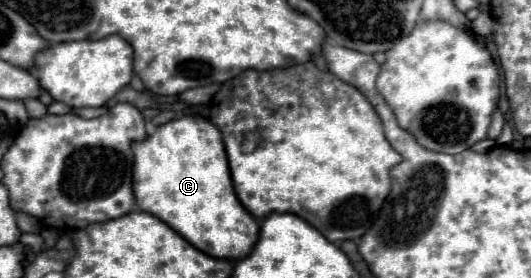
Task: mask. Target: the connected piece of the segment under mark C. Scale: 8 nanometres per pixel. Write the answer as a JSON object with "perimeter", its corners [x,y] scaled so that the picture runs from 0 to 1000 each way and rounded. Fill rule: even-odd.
{"perimeter":[[[352,414],[326,428],[299,450],[288,486],[266,507],[250,507],[250,701],[266,759],[311,795],[322,824],[341,838],[341,853],[348,853],[363,888],[379,896],[394,924],[454,932],[469,917],[484,867],[488,802],[443,701],[420,493],[412,464],[386,421]]]}

